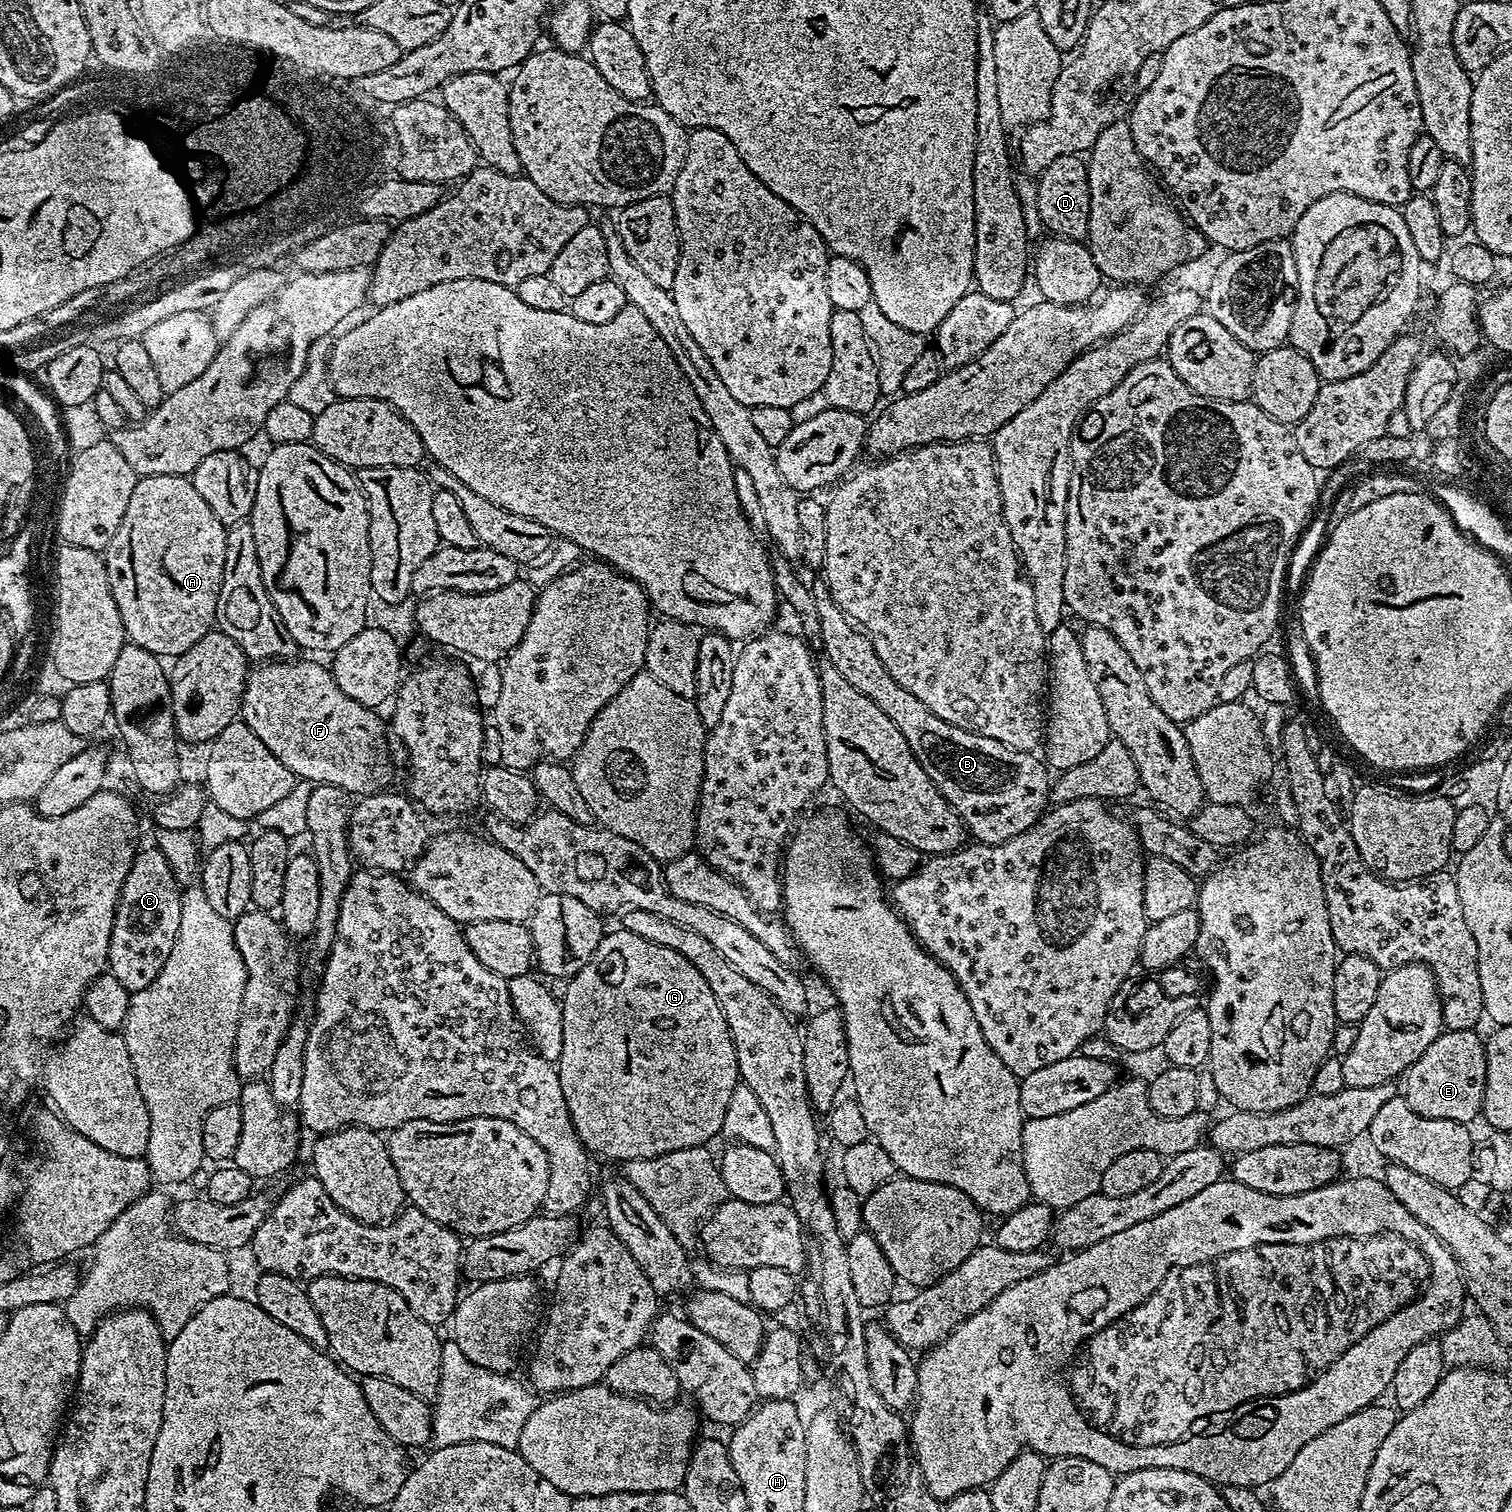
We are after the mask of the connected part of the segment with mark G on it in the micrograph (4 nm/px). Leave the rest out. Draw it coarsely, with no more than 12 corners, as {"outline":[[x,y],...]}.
{"outline":[[609,931],[558,1071],[593,1157],[721,1135],[741,1083],[682,954]]}

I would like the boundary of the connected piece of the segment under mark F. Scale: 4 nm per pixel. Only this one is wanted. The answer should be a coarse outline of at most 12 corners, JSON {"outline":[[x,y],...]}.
{"outline":[[257,663],[239,719],[301,781],[392,780],[385,721],[325,665]]}

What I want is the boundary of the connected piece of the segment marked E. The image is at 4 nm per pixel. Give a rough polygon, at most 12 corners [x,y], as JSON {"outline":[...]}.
{"outline":[[1479,1031],[1440,1035],[1399,1077],[1419,1116],[1481,1115]]}

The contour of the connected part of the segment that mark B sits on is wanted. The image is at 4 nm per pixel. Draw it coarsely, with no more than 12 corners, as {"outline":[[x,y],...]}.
{"outline":[[813,583],[823,655],[897,724],[973,841],[1049,799],[1033,752],[942,722]]}

